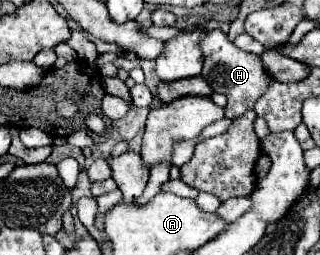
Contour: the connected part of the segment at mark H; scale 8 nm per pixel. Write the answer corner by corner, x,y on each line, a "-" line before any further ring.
212,29
202,35
200,51
204,55
204,79
210,83
212,91
224,93
228,99
226,117
234,119
240,113
252,109
260,93
264,93
264,89
270,83
270,77
264,73
264,67
260,65
260,57
238,49
232,41
228,41
228,37
220,29

